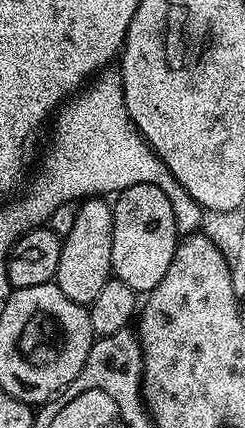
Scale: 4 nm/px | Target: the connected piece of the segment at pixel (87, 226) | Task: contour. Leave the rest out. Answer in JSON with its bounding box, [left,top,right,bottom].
[56,199,114,306]

